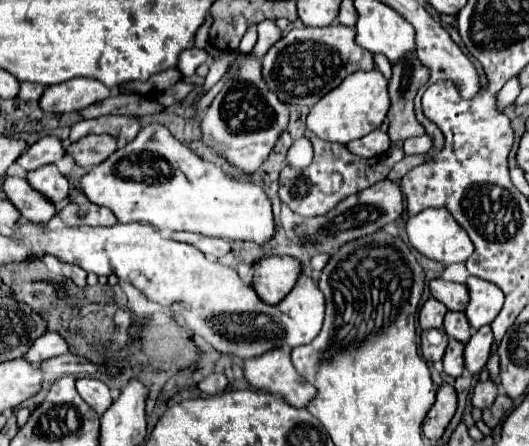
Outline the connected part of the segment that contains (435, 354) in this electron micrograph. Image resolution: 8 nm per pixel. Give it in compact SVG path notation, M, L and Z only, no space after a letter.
M422 332L422 336L420 336L420 350L422 350L422 356L424 356L426 362L436 362L436 360L440 360L440 358L444 356L447 346L448 336L446 336L446 334L444 334L444 338L442 338L442 342L436 344L436 346L432 346L432 344L426 340L426 332Z

